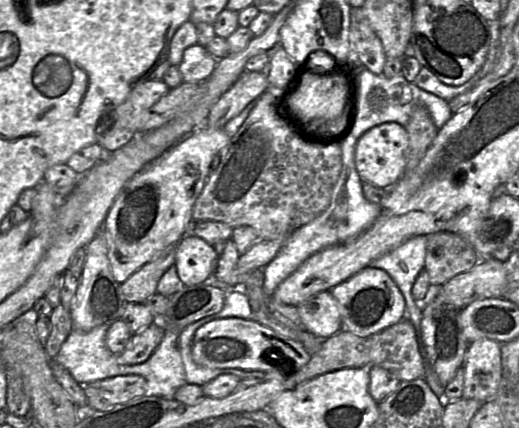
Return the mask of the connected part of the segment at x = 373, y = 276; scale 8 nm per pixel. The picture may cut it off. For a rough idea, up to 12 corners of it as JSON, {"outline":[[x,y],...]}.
{"outline":[[366,267],[330,290],[342,330],[372,336],[406,316],[389,274]]}

